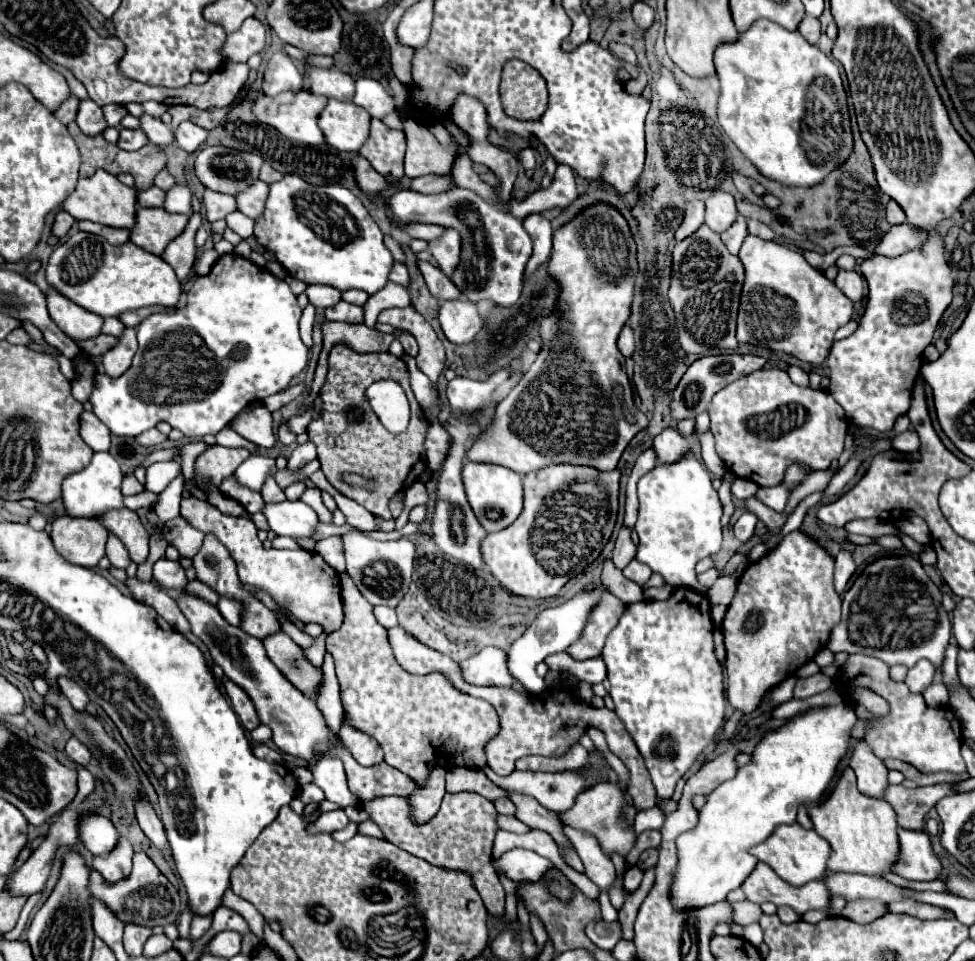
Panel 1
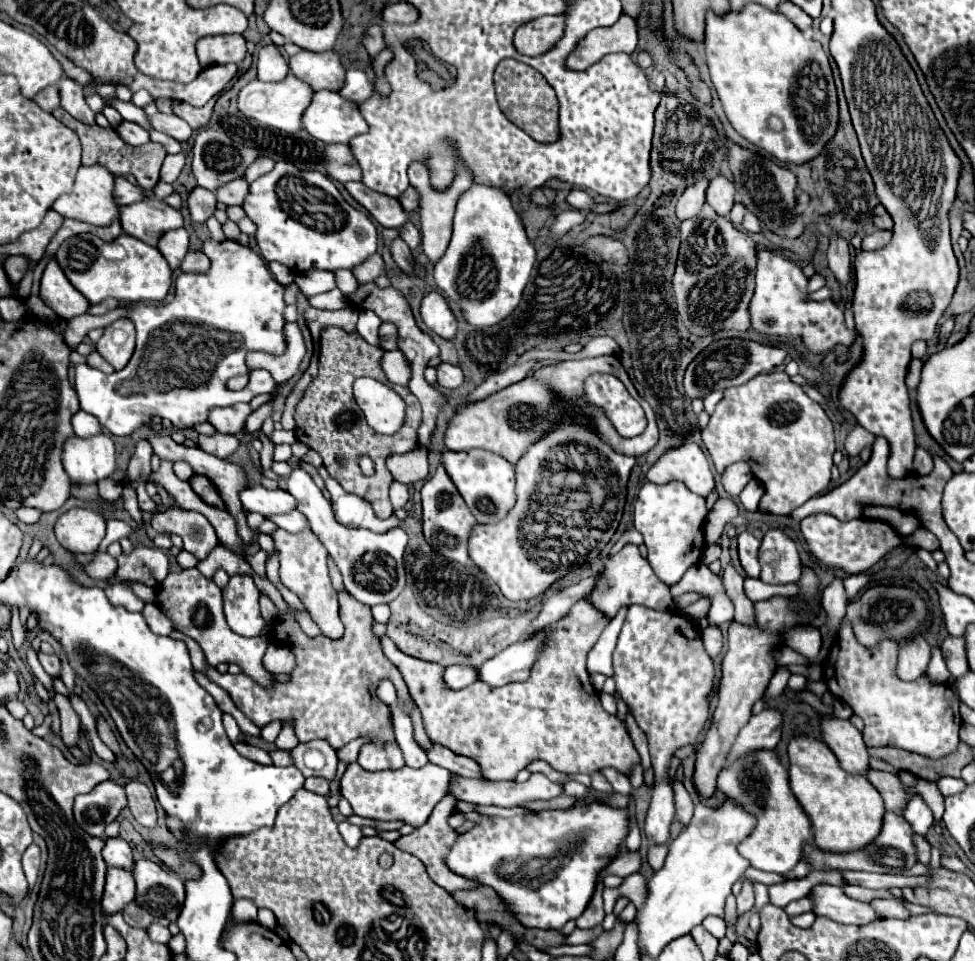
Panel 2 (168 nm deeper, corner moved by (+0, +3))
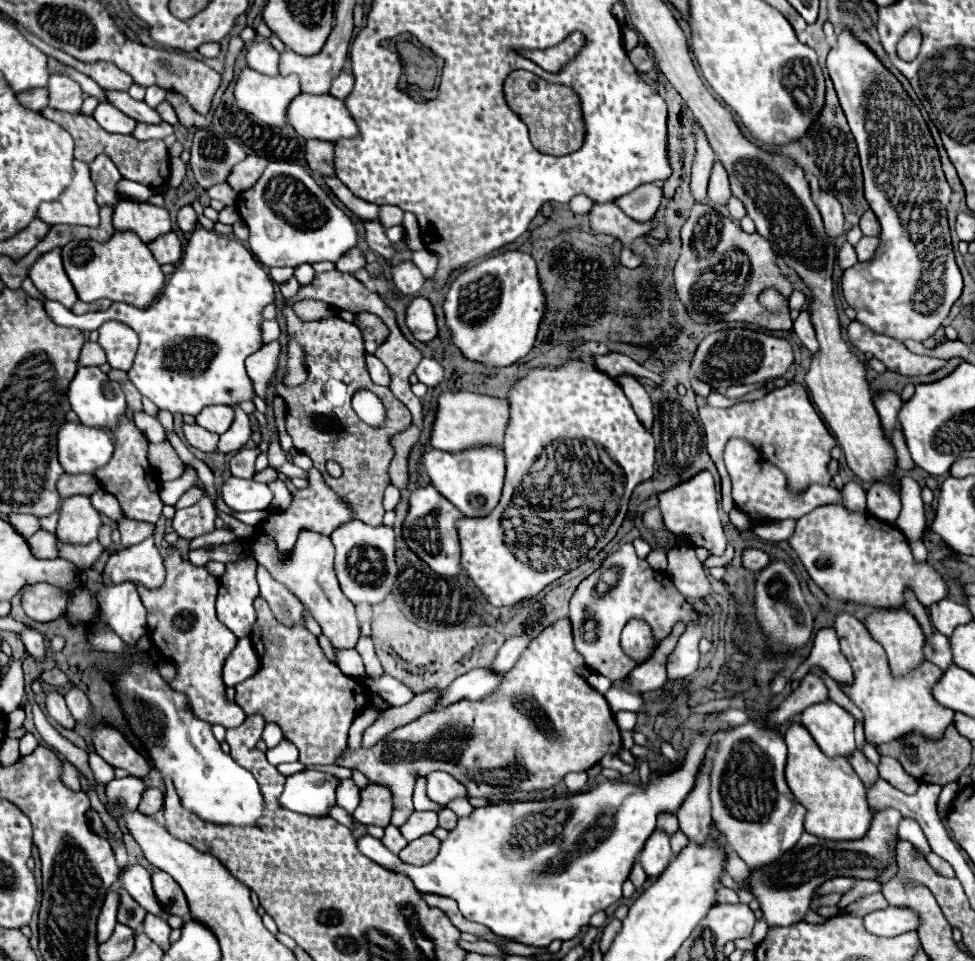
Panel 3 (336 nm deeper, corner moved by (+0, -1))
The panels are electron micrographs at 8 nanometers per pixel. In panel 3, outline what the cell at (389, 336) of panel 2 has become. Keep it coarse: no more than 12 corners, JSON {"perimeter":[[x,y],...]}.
{"perimeter":[[356,313],[368,353],[388,337],[386,325],[372,313]]}

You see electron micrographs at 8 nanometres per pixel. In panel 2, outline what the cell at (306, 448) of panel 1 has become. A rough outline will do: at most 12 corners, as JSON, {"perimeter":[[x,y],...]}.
{"perimeter":[[296,463],[284,481],[334,557],[344,587],[374,607],[404,585],[404,529],[372,533],[334,518]]}

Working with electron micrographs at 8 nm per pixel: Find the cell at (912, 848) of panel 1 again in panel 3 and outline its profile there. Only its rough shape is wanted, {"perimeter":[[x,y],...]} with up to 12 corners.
{"perimeter":[[878,811],[856,843],[810,833],[748,885],[768,929],[798,923],[832,877],[890,865],[900,811]]}

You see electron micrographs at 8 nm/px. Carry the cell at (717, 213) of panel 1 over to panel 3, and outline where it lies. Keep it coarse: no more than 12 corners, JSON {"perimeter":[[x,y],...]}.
{"perimeter":[[714,163],[708,197],[716,205],[730,199],[728,173]]}

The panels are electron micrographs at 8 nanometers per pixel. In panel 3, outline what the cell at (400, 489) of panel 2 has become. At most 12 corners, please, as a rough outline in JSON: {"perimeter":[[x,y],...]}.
{"perimeter":[[394,485],[384,491],[384,509],[394,511],[400,491]]}

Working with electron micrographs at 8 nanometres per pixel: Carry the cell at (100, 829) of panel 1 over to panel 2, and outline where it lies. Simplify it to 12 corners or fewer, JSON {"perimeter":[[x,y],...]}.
{"perimeter":[[106,837],[102,857],[132,871],[132,849],[122,837]]}

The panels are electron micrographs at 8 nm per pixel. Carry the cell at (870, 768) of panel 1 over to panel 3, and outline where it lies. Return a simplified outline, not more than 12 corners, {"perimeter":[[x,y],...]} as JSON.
{"perimeter":[[834,701],[802,711],[828,757],[856,749],[854,719]]}

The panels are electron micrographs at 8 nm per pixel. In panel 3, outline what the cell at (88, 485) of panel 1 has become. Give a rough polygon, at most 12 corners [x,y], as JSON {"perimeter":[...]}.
{"perimeter":[[64,421],[56,439],[66,473],[94,473],[114,449],[104,429]]}

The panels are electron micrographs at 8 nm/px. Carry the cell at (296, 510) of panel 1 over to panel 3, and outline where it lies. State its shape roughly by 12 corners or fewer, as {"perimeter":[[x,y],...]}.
{"perimeter":[[230,477],[222,501],[234,511],[268,509],[272,491],[264,483]]}

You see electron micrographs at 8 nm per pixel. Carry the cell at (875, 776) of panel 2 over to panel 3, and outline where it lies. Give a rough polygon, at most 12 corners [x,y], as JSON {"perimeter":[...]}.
{"perimeter":[[856,749],[850,761],[866,787],[880,777],[878,769]]}

